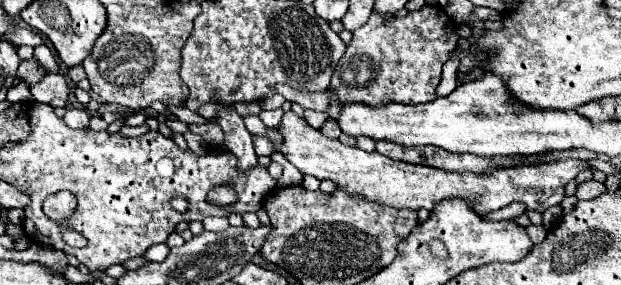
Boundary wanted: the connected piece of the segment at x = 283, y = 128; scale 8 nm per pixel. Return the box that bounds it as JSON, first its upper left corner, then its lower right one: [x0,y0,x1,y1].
[254,110,590,214]

